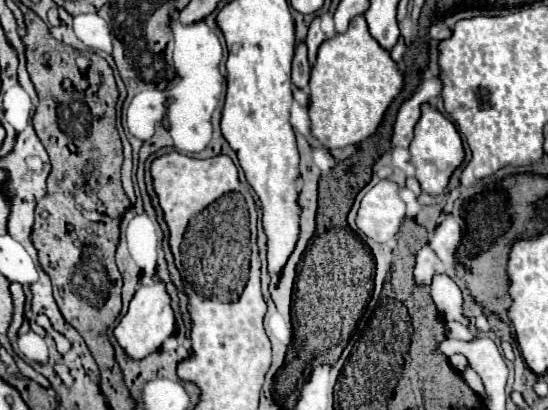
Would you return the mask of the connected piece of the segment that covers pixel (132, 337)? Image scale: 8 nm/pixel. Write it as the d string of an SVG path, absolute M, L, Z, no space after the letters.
M154 276L150 284L140 284L140 288L136 290L134 298L130 300L128 312L120 318L120 322L114 328L114 338L130 358L142 360L144 356L156 352L160 344L168 336L172 336L172 332L174 332L174 314L170 308L170 298L164 290L164 284Z

